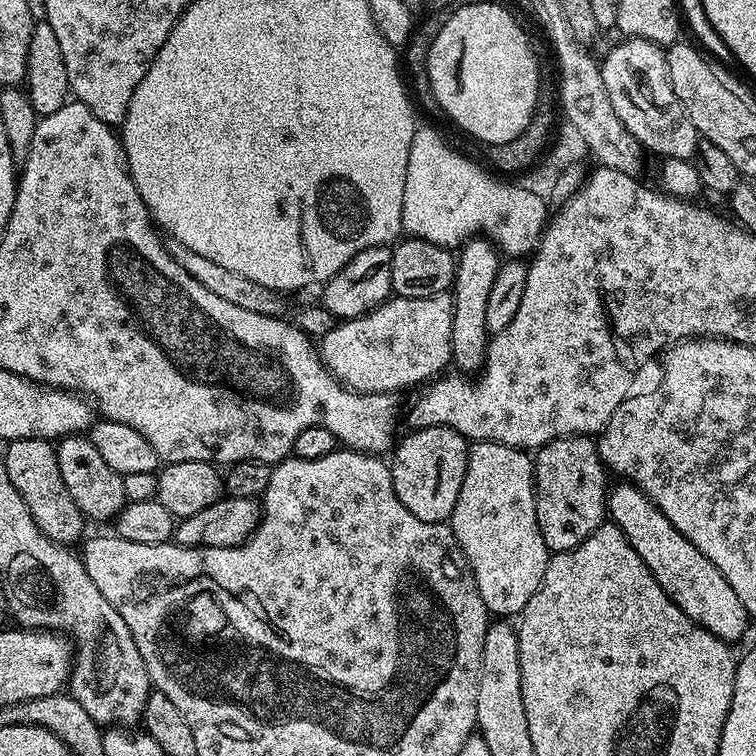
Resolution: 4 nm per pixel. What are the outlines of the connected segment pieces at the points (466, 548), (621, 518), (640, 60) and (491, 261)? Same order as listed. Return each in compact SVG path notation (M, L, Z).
M489 440L473 443L468 450L466 478L462 478L462 490L458 490L458 502L452 511L452 532L466 558L468 569L472 571L482 602L496 618L519 617L530 598L534 598L550 559L548 547L542 538L542 530L538 530L536 475L532 469L533 463L533 457L519 448L495 444Z
M627 482L616 483L613 483L608 489L607 515L610 517L611 523L620 527L622 534L630 542L630 546L634 546L638 558L642 558L642 562L646 562L646 566L650 570L650 574L654 574L658 586L662 586L666 595L695 624L700 624L707 632L717 636L719 640L733 642L732 640L742 639L748 632L750 617L746 606L742 606L741 600L738 599L738 594L734 594L730 582L726 582L726 578L722 578L722 574L718 574L718 566L714 566L714 562L710 562L710 558L706 558L706 554L702 554L702 550L698 550L698 546L686 542L686 538L682 538L682 534L678 534L678 530L674 530L674 526L670 526L670 518L666 518L666 514L662 514L662 510L658 510L658 506L654 506L654 502L650 502L650 498L642 489Z
M624 38L619 42L621 44L614 45L600 64L602 82L606 82L606 94L610 94L614 114L638 141L641 149L648 151L649 148L660 158L691 161L701 139L682 102L678 102L674 86L670 86L665 49L642 38Z
M473 238L467 241L456 256L456 280L450 289L454 310L450 346L452 347L452 364L460 367L457 369L461 373L476 374L483 369L490 339L486 326L486 302L490 298L490 286L494 286L494 278L498 274L501 263L497 249L487 238Z

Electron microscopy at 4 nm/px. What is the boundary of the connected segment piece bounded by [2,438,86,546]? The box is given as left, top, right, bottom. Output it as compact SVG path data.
M22 438L11 441L5 448L8 449L2 452L2 458L6 462L6 474L10 474L10 482L14 482L18 494L22 494L22 502L26 502L30 518L38 522L38 530L54 542L75 545L75 540L79 541L85 535L86 517L80 513L78 506L74 506L70 490L66 490L66 482L62 482L55 447L46 440Z

